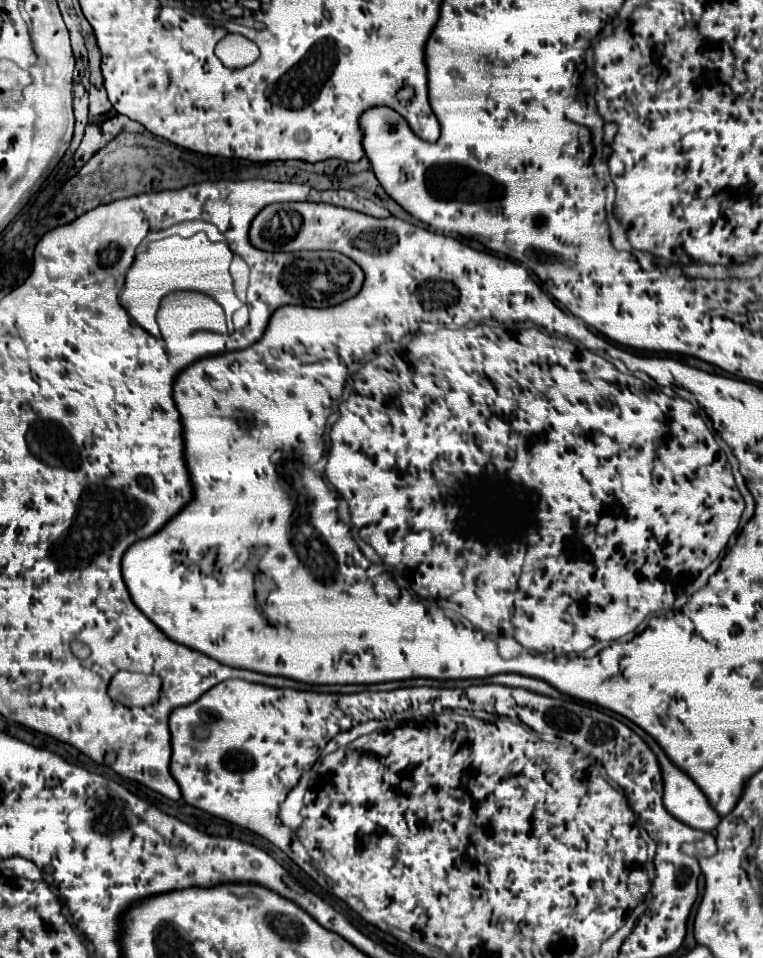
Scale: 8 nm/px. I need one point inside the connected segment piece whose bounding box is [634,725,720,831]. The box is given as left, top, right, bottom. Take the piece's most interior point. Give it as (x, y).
(682, 798)

